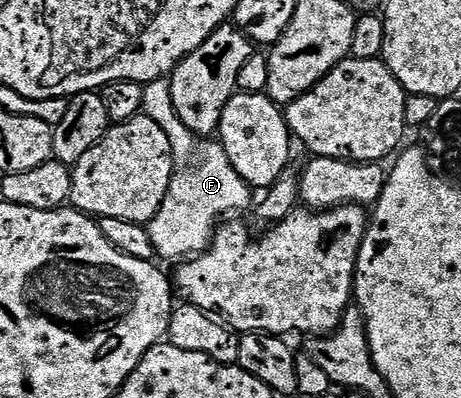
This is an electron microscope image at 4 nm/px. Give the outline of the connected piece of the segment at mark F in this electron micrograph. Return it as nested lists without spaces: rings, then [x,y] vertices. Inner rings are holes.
[[[159,78],[144,86],[142,96],[143,113],[170,140],[172,160],[175,170],[170,180],[170,188],[153,216],[147,223],[148,235],[154,244],[157,255],[164,258],[188,260],[204,253],[212,245],[212,236],[216,233],[222,220],[227,219],[235,210],[244,210],[253,205],[253,187],[230,164],[224,147],[216,140],[201,140],[197,134],[190,132],[182,124],[182,116],[174,112],[172,83],[168,78]],[[228,214],[228,215],[227,215]]]

